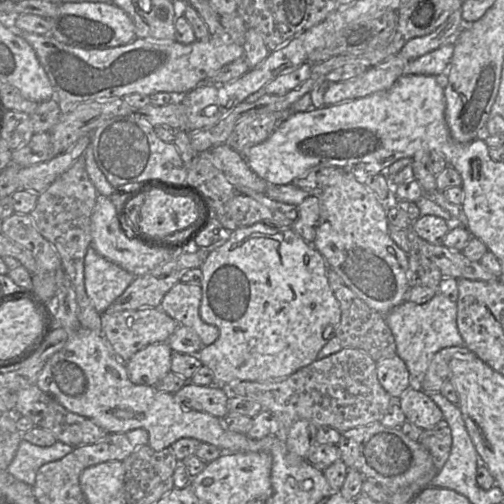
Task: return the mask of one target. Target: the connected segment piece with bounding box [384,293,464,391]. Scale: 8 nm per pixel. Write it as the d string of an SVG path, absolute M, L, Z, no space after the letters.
M441 293L424 304L405 300L384 316L395 339L396 355L405 362L409 371L410 389L415 391L422 390L423 377L438 351L464 345L457 327L457 304Z

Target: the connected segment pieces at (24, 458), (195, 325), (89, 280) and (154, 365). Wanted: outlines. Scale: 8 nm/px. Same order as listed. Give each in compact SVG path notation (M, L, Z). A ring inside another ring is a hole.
M22 440L7 471L14 479L33 486L41 466L60 460L73 450L74 447L60 441L49 447L40 447L27 440Z
M177 282L163 297L160 308L170 317L192 328L204 346L214 343L219 337L219 329L205 323L199 314L202 298L200 284Z
M89 247L84 259L84 285L95 311L104 313L128 288L135 276Z
M168 342L150 344L126 362L131 382L155 386L171 371L173 351Z

